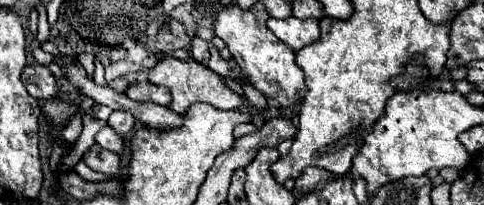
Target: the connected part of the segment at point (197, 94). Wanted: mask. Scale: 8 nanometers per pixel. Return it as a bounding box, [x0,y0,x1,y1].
[149,56,245,114]

